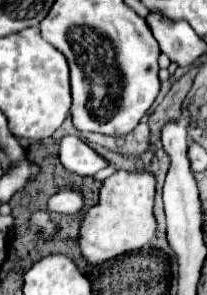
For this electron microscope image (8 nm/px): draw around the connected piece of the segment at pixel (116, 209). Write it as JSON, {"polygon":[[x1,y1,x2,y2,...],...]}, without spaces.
{"polygon":[[118,170,114,176,104,180,100,188,100,198,94,206,88,208,88,214,80,230,80,248,86,262,100,264,124,252,148,246,158,232,154,218,154,194,156,194,156,176,148,170,146,172]]}

